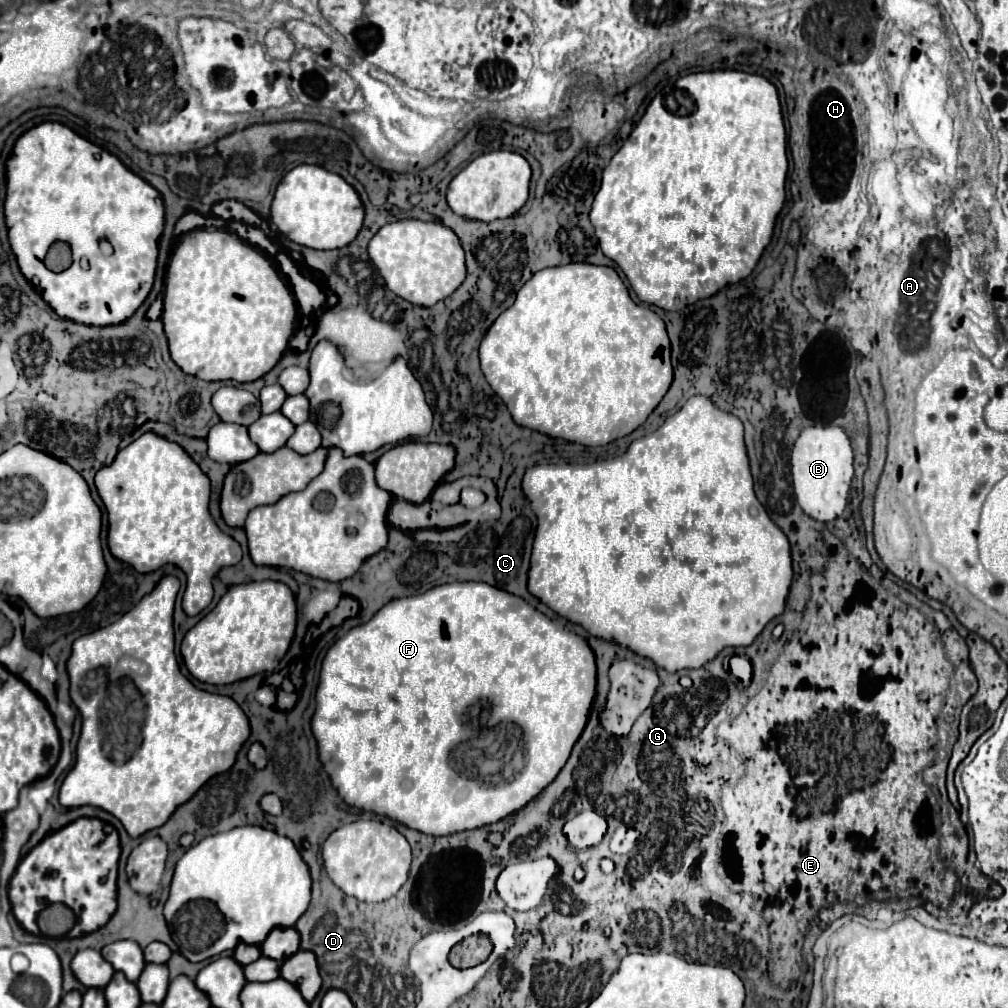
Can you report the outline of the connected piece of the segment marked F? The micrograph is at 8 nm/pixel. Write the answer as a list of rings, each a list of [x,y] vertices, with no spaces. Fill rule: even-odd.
[[[466,581],[466,583],[450,583],[450,585],[440,585],[434,587],[422,595],[414,595],[414,597],[402,597],[402,599],[394,599],[388,605],[384,605],[374,619],[370,619],[364,625],[358,625],[354,629],[350,629],[342,639],[338,639],[326,653],[324,661],[322,661],[322,669],[320,669],[320,683],[316,689],[316,711],[312,715],[312,733],[318,741],[318,757],[320,763],[324,767],[324,771],[328,773],[334,789],[338,791],[338,795],[356,809],[364,809],[382,817],[390,817],[392,821],[398,821],[414,831],[426,833],[426,835],[434,835],[434,837],[442,837],[442,835],[454,835],[460,831],[468,831],[468,829],[478,829],[490,823],[496,823],[512,813],[516,813],[518,809],[522,809],[528,801],[532,801],[546,785],[550,785],[554,781],[554,777],[558,775],[558,771],[564,767],[564,763],[570,757],[570,751],[576,743],[576,739],[580,737],[586,719],[588,719],[588,711],[590,711],[590,697],[596,693],[596,663],[594,663],[594,653],[588,647],[588,643],[568,631],[558,627],[552,619],[548,619],[544,613],[536,611],[532,605],[528,605],[524,599],[510,595],[502,589],[490,587],[486,583],[474,583],[474,581]],[[486,721],[512,721],[516,725],[522,727],[524,731],[524,741],[526,741],[526,757],[524,757],[524,767],[522,771],[516,775],[516,779],[512,783],[504,783],[500,787],[482,787],[476,781],[462,777],[458,773],[454,773],[450,769],[450,749],[454,749],[458,743],[474,737],[478,733],[478,729],[486,723]]]

